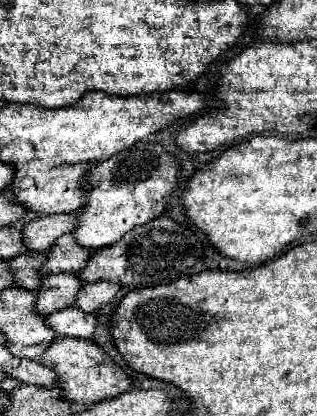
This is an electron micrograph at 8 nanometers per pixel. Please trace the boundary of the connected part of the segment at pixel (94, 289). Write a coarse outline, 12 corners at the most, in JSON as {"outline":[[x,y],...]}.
{"outline":[[109,281],[85,283],[73,307],[85,313],[111,303],[119,285]]}

